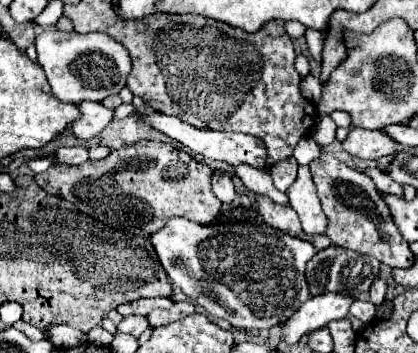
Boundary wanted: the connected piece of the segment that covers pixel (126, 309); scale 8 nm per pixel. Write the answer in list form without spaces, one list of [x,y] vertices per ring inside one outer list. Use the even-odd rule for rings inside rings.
[[[151,297],[151,299],[139,299],[139,301],[131,301],[131,303],[125,303],[121,305],[121,315],[131,315],[131,313],[139,313],[139,315],[149,315],[153,309],[161,307],[161,309],[167,309],[171,307],[173,301],[169,297]]]

